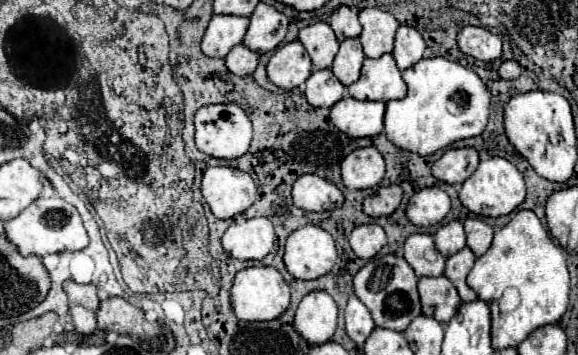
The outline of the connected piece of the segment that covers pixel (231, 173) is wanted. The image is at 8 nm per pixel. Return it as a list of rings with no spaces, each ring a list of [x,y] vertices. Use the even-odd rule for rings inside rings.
[[[208,167],[202,179],[202,195],[218,219],[230,219],[256,201],[256,183],[236,167]]]

